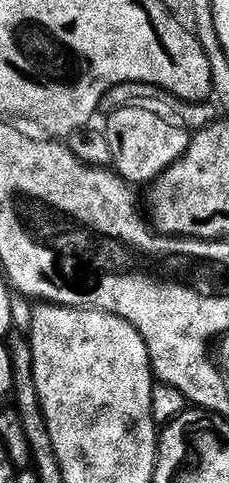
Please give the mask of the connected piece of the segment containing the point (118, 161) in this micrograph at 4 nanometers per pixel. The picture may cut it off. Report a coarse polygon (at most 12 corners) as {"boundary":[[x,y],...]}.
{"boundary":[[139,104],[106,117],[115,172],[136,187],[188,150],[189,130]]}

